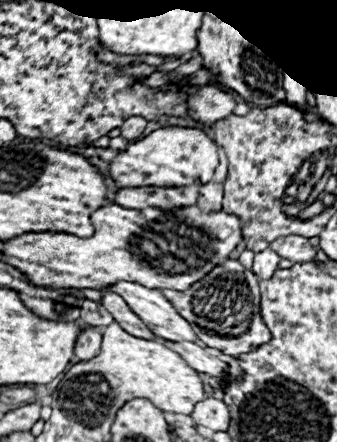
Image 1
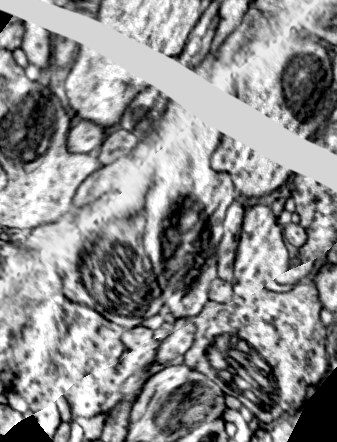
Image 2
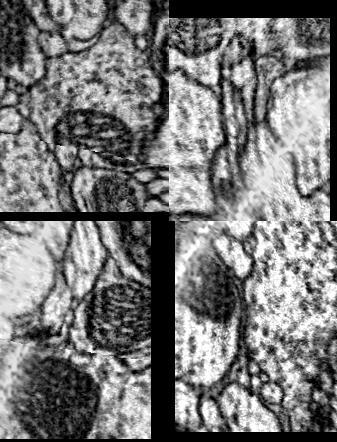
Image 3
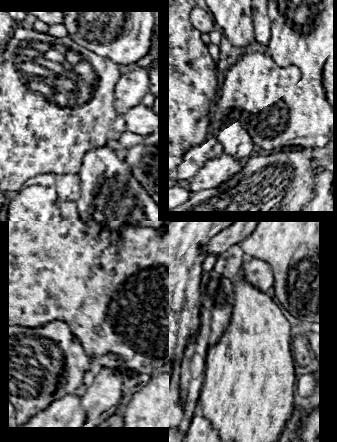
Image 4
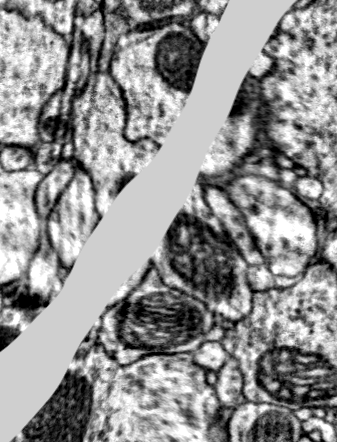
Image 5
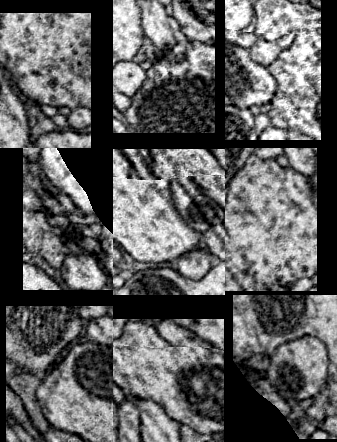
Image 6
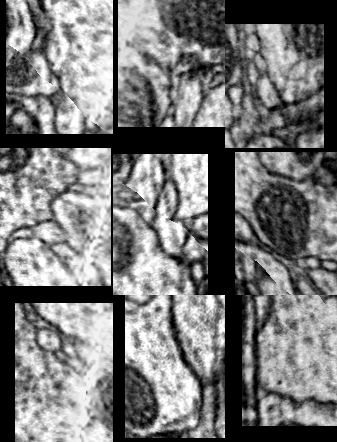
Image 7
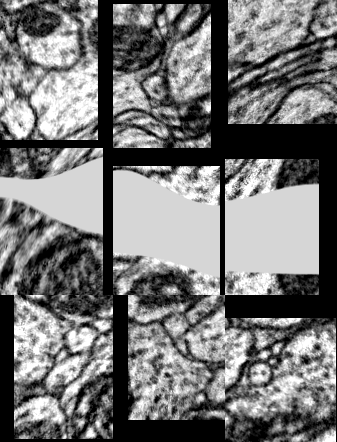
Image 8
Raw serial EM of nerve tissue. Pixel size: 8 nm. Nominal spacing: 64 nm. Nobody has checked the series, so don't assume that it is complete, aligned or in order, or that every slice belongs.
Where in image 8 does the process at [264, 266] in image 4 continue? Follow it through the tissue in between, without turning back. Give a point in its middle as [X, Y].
[155, 88]

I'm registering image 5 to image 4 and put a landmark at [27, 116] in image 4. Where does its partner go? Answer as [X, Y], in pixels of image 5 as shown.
[312, 332]

